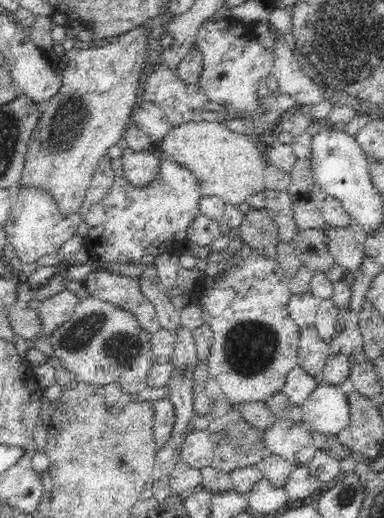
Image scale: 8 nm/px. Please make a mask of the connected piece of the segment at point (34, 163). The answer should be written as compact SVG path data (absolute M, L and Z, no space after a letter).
M140 26L118 35L110 43L97 43L88 50L75 47L65 52L68 62L62 73L62 85L58 94L44 105L45 108L27 144L24 172L19 182L21 186L43 188L49 192L62 216L70 216L82 206L86 192L90 188L90 182L101 162L100 158L106 156L108 150L123 138L123 134L131 124L134 109L139 103L140 76L150 58L148 55L150 38L148 28Z

